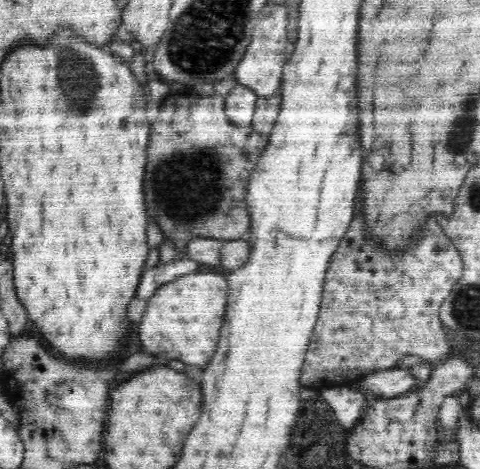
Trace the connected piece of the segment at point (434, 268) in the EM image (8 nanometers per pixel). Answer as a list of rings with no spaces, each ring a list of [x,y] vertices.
[[[360,193],[356,201],[356,213],[346,237],[339,243],[330,265],[326,269],[326,281],[322,289],[322,303],[314,331],[310,337],[308,351],[301,371],[301,385],[308,381],[351,381],[364,376],[389,370],[403,357],[421,357],[433,366],[447,357],[446,327],[440,320],[442,302],[453,291],[454,284],[462,275],[463,261],[460,252],[452,245],[434,219],[422,229],[424,237],[412,249],[400,255],[384,253],[374,241],[364,235],[364,219],[360,215]]]

